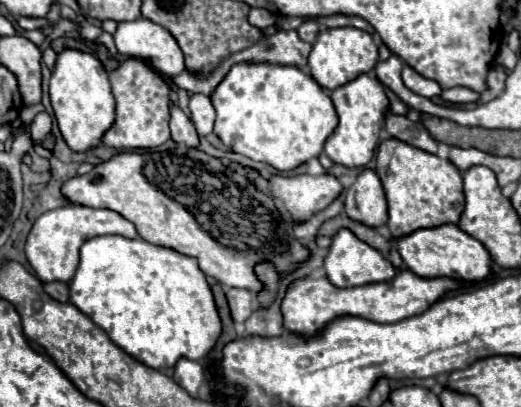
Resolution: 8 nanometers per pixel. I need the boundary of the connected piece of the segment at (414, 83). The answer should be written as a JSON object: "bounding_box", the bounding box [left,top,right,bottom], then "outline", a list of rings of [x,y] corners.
{"bounding_box":[402,65,442,97],"outline":[[[404,65],[404,69],[402,69],[402,79],[404,79],[404,85],[406,85],[410,91],[414,91],[414,93],[418,93],[418,95],[422,95],[422,97],[434,97],[434,95],[440,95],[440,91],[442,91],[436,81],[422,77],[422,75],[416,73],[410,65]]]}

